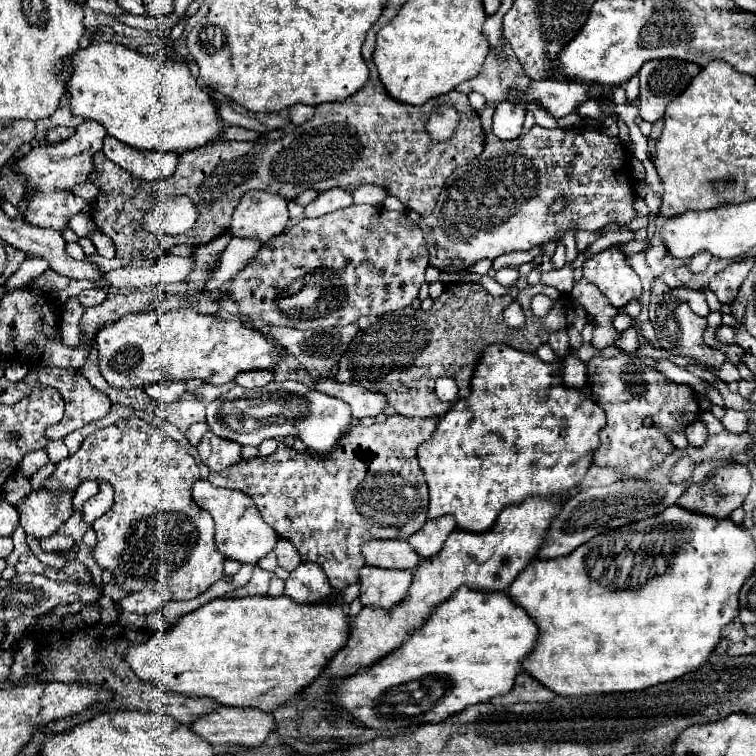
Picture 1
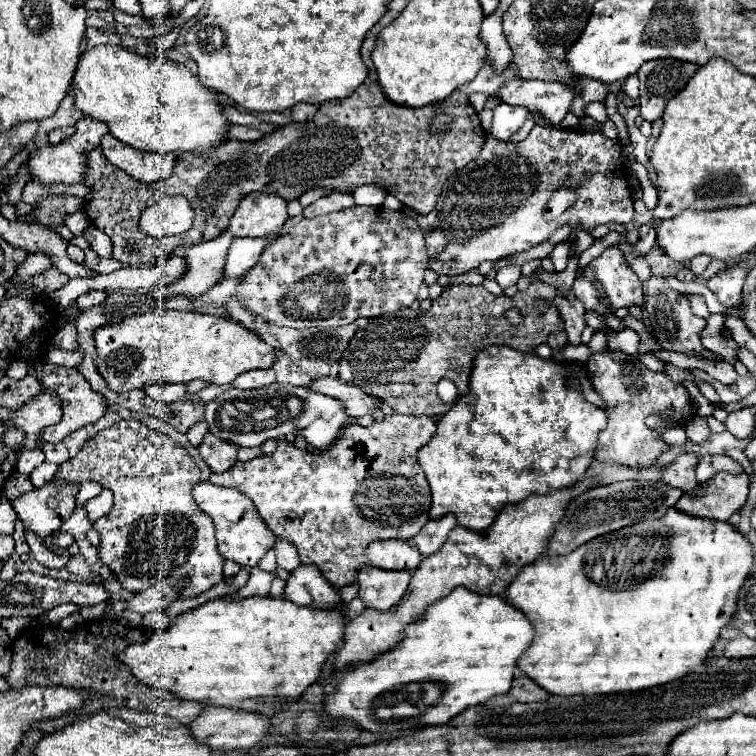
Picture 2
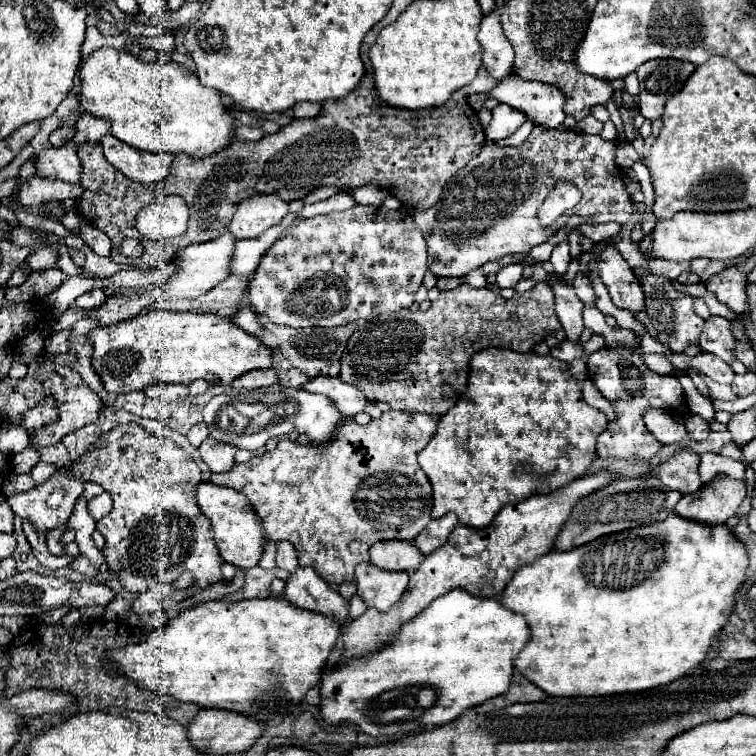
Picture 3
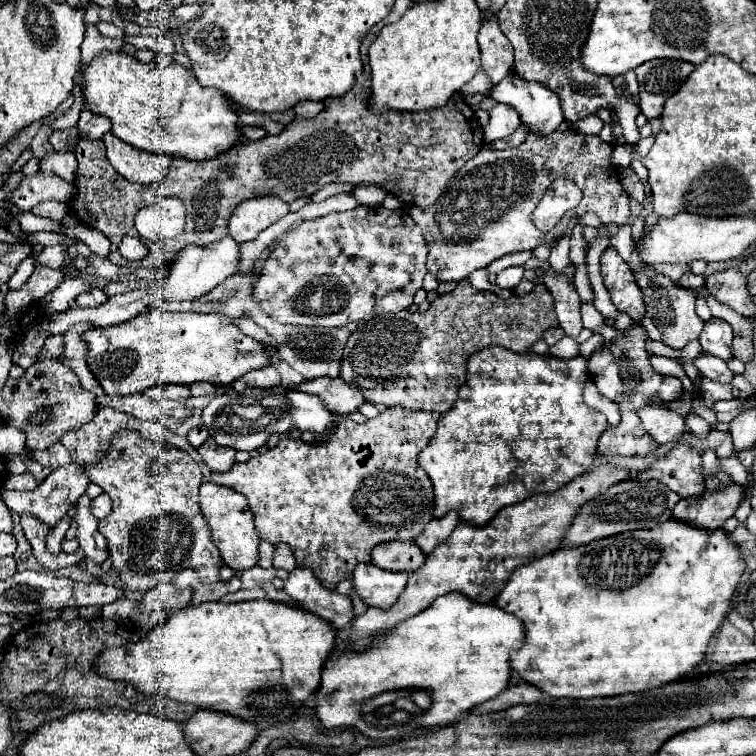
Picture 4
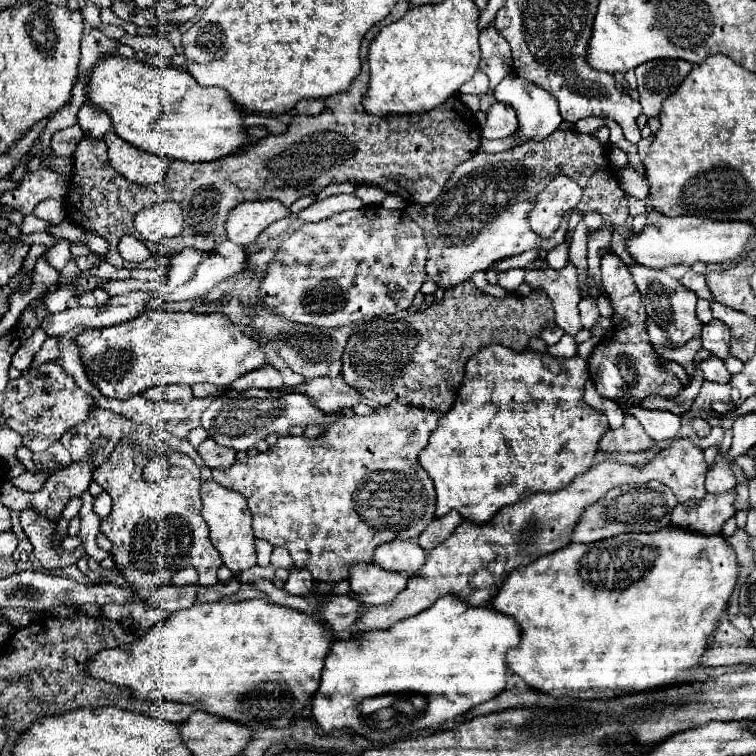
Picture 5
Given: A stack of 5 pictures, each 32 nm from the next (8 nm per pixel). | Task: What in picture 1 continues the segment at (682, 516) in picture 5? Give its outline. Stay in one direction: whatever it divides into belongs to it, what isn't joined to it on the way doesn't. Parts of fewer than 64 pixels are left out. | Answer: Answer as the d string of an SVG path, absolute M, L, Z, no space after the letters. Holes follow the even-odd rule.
M734 462L728 468L718 468L704 482L690 486L678 500L682 508L700 512L704 516L730 518L730 514L742 506L752 484L750 470Z

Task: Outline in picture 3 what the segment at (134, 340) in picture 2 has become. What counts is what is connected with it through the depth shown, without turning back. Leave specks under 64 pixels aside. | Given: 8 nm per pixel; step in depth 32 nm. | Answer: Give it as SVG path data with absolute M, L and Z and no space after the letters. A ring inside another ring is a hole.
M150 310L146 314L134 316L120 324L98 326L88 334L92 342L92 368L100 376L104 388L112 394L128 394L134 390L144 390L152 384L190 384L194 380L208 380L210 384L232 384L238 376L258 368L272 366L272 352L258 338L240 330L234 322L218 314L196 314L196 312L170 312L170 310Z

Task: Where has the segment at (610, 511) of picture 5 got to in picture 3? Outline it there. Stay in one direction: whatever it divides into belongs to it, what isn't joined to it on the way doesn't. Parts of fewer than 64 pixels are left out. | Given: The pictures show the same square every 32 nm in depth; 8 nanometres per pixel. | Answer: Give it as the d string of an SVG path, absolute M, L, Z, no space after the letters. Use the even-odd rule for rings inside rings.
M658 478L612 482L608 488L580 500L574 506L564 530L560 532L560 536L556 540L554 550L572 550L572 548L578 548L582 544L588 544L588 542L600 538L600 536L608 536L608 534L622 532L628 528L638 528L644 524L660 522L674 510L676 502L680 498L682 498L680 492L666 488Z

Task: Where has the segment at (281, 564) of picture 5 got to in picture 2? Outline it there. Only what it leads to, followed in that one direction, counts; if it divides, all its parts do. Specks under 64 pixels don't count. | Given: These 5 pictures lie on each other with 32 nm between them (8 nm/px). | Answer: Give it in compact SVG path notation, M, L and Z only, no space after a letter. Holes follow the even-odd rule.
M276 540L274 548L276 548L276 562L278 562L280 568L292 572L292 570L300 564L298 552L296 552L296 548L294 548L290 542L286 542L286 540Z

